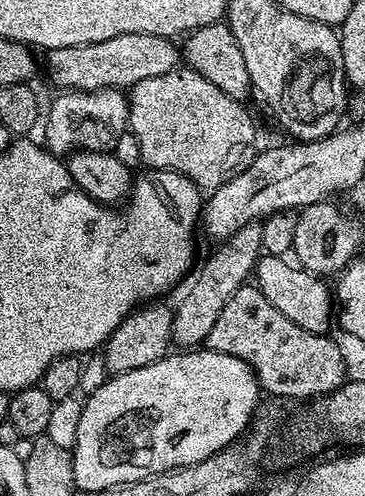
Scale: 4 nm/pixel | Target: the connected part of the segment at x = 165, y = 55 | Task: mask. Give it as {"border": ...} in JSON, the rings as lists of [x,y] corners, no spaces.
{"border":[[[122,33],[110,41],[87,43],[81,47],[63,47],[47,52],[48,75],[56,89],[66,91],[97,91],[107,87],[131,89],[146,77],[158,77],[181,66],[182,51],[167,35],[150,33]]]}

